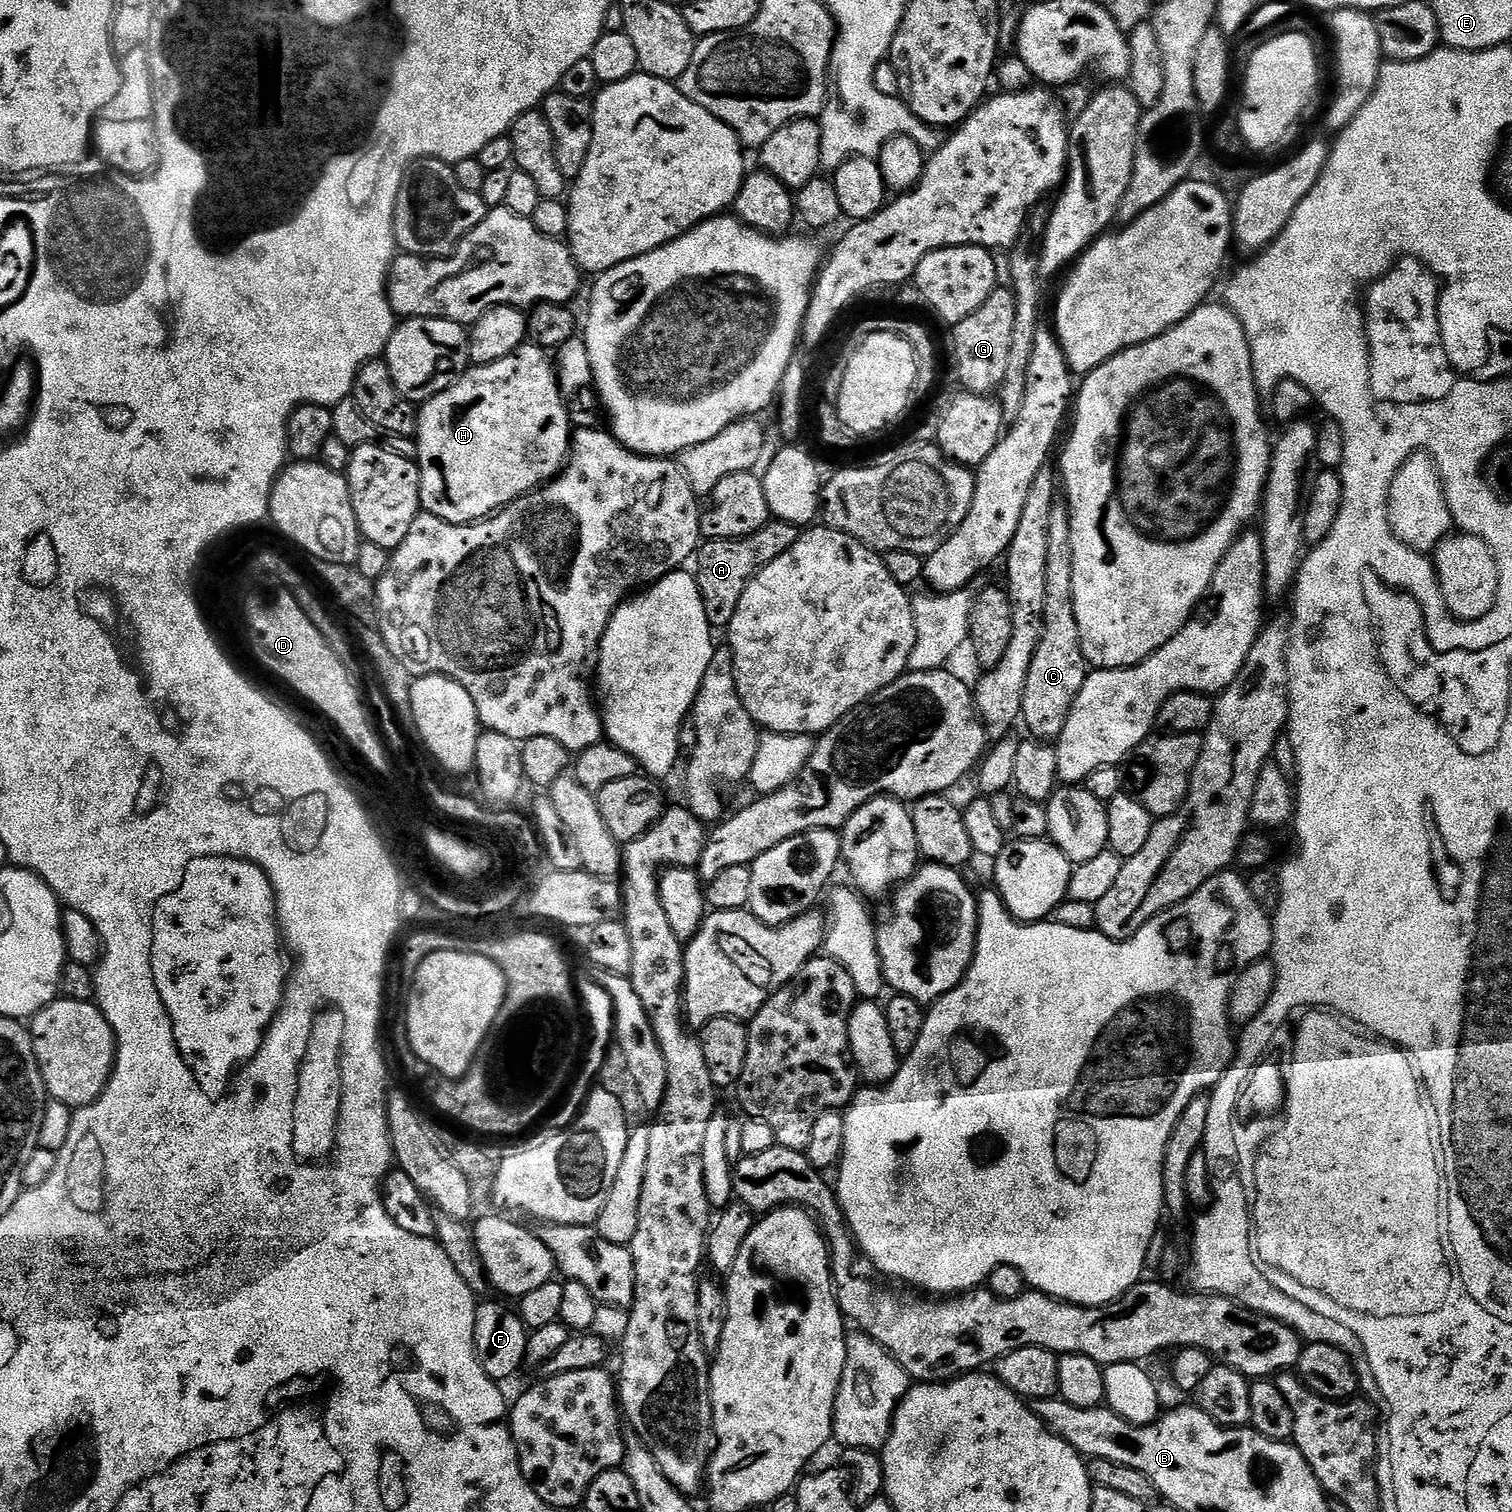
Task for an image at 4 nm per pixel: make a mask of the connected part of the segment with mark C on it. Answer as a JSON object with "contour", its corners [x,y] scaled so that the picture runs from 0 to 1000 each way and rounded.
{"contour":[[[699,329],[696,332],[694,337],[694,351],[692,361],[692,401],[690,401],[690,419],[688,421],[687,430],[684,430],[684,435],[681,438],[681,446],[679,446],[679,456],[676,459],[676,479],[680,481],[679,486],[688,491],[700,489],[705,480],[705,475],[708,475],[708,470],[710,467],[710,462],[713,462],[713,456],[716,456],[716,451],[718,451],[721,440],[716,433],[714,420],[713,419],[713,409],[710,406],[710,364],[708,358],[708,343],[706,333]]]}

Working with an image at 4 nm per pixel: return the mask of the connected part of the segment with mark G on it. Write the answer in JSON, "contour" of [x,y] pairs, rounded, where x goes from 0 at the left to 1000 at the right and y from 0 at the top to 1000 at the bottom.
{"contour":[[[660,189],[655,197],[652,197],[652,200],[649,200],[649,202],[642,208],[642,210],[636,210],[636,213],[629,218],[630,235],[632,237],[632,249],[635,251],[636,257],[649,261],[656,261],[661,257],[663,250],[665,250],[672,204],[669,190]]]}

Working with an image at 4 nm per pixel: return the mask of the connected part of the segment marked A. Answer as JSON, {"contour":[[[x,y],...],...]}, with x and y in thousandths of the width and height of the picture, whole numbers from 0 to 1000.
{"contour":[[[511,343],[507,348],[504,348],[504,351],[495,354],[477,357],[466,356],[464,359],[459,368],[459,380],[462,385],[462,390],[464,393],[464,401],[466,402],[467,409],[471,412],[472,416],[481,416],[495,385],[507,373],[512,372],[512,369],[520,366],[520,364],[522,364],[522,361],[528,358],[529,353],[530,350],[527,347]]]}

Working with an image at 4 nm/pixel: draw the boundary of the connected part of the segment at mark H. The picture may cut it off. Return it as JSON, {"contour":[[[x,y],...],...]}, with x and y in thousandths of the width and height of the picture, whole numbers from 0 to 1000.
{"contour":[[[347,226],[345,228],[340,234],[335,234],[335,237],[329,237],[329,239],[323,241],[316,241],[310,243],[307,248],[298,255],[295,258],[292,258],[288,262],[285,262],[283,265],[277,268],[275,276],[275,306],[278,308],[278,335],[278,337],[290,343],[292,343],[298,347],[313,347],[315,344],[322,344],[331,336],[340,332],[349,325],[354,325],[364,317],[368,317],[370,314],[375,304],[376,298],[378,292],[380,282],[376,275],[377,270],[373,268],[374,263],[371,259],[368,251],[368,244],[366,243],[366,238],[360,231],[356,230],[355,228]]]}

